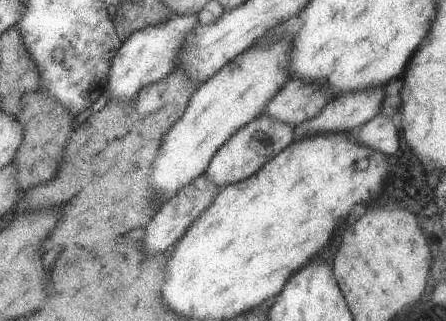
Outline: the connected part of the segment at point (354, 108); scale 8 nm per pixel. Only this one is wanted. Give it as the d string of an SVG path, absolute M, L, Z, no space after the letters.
M381 84L354 92L343 92L330 101L317 117L306 121L301 127L295 126L294 139L327 132L357 131L381 113L385 86Z

